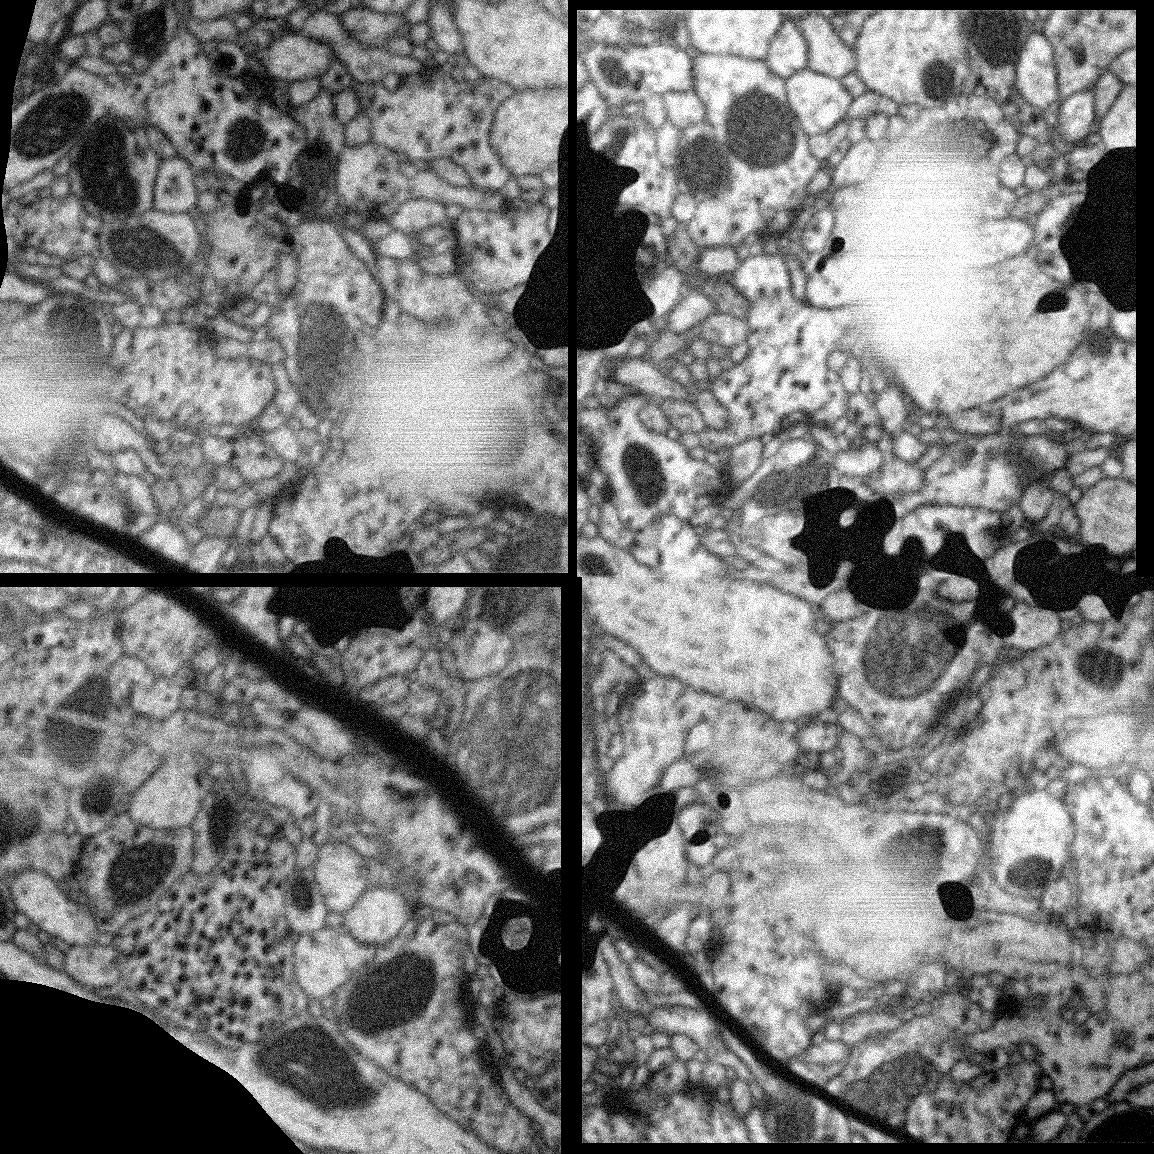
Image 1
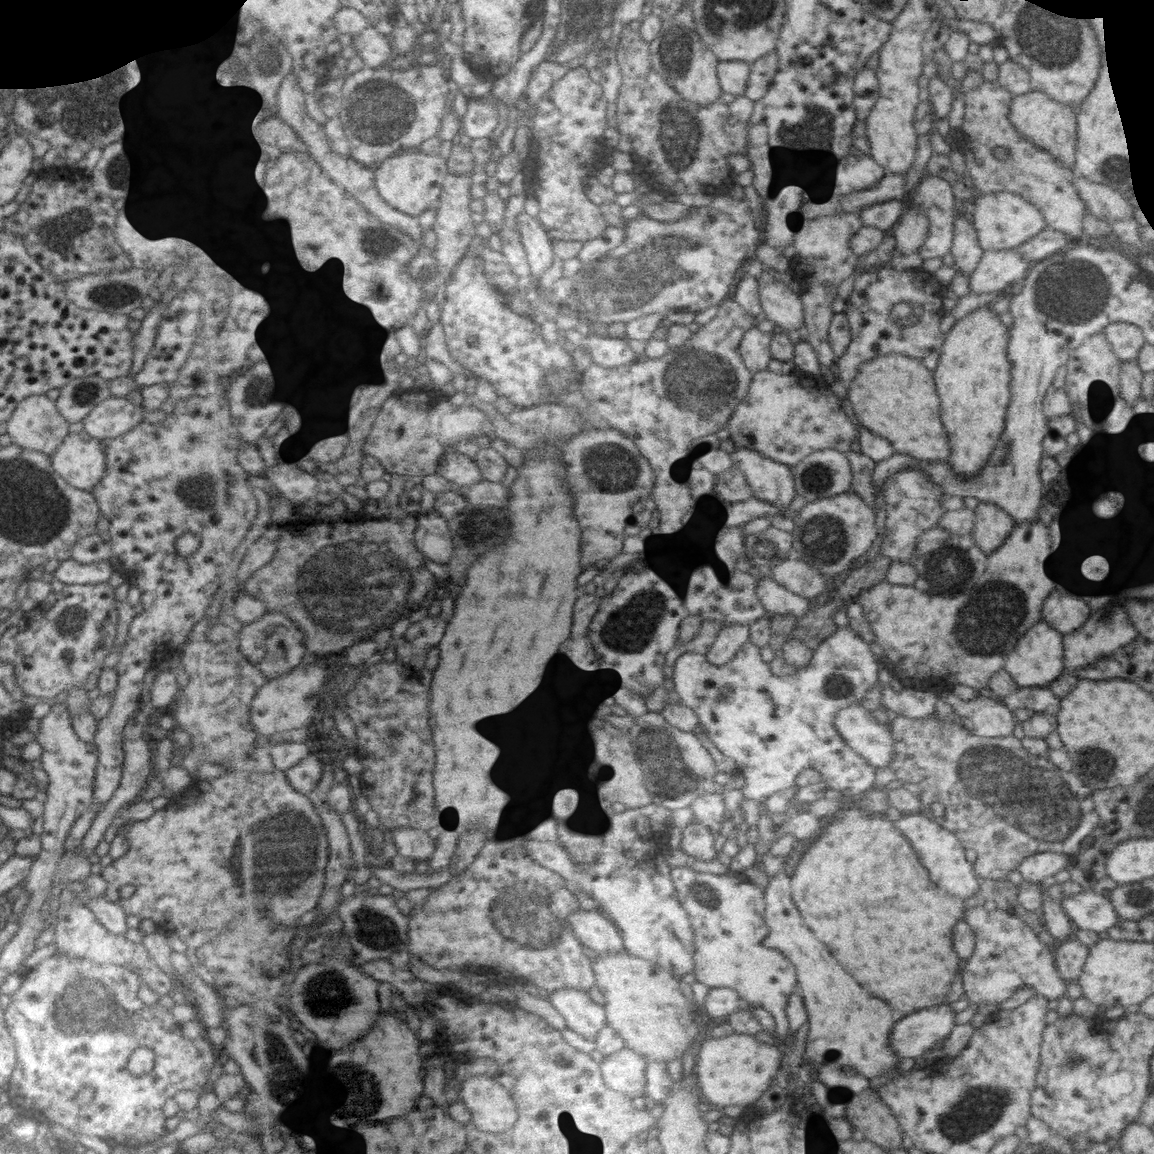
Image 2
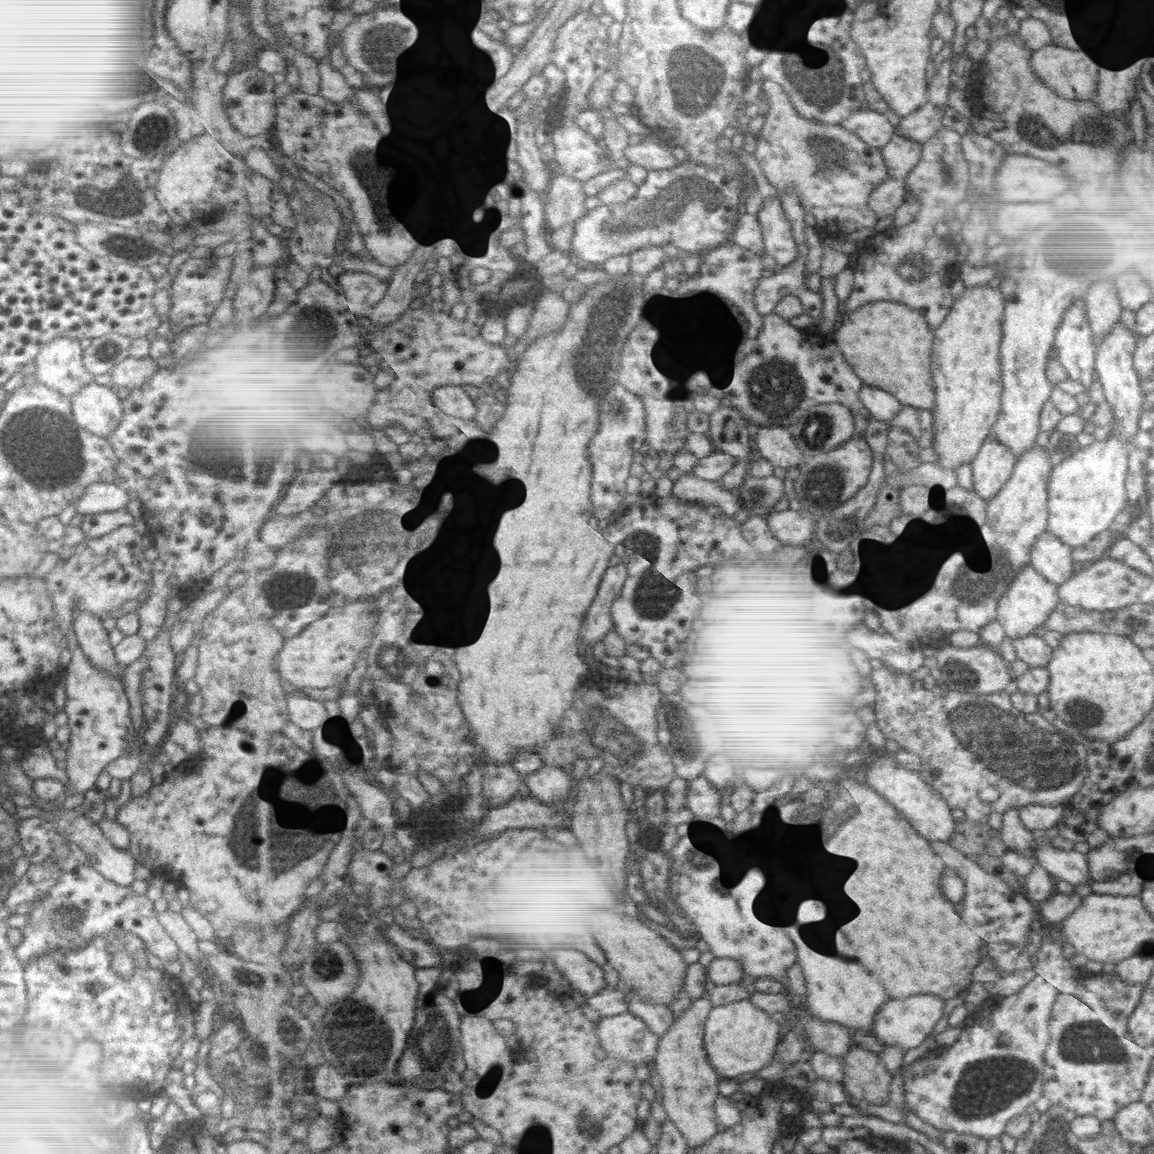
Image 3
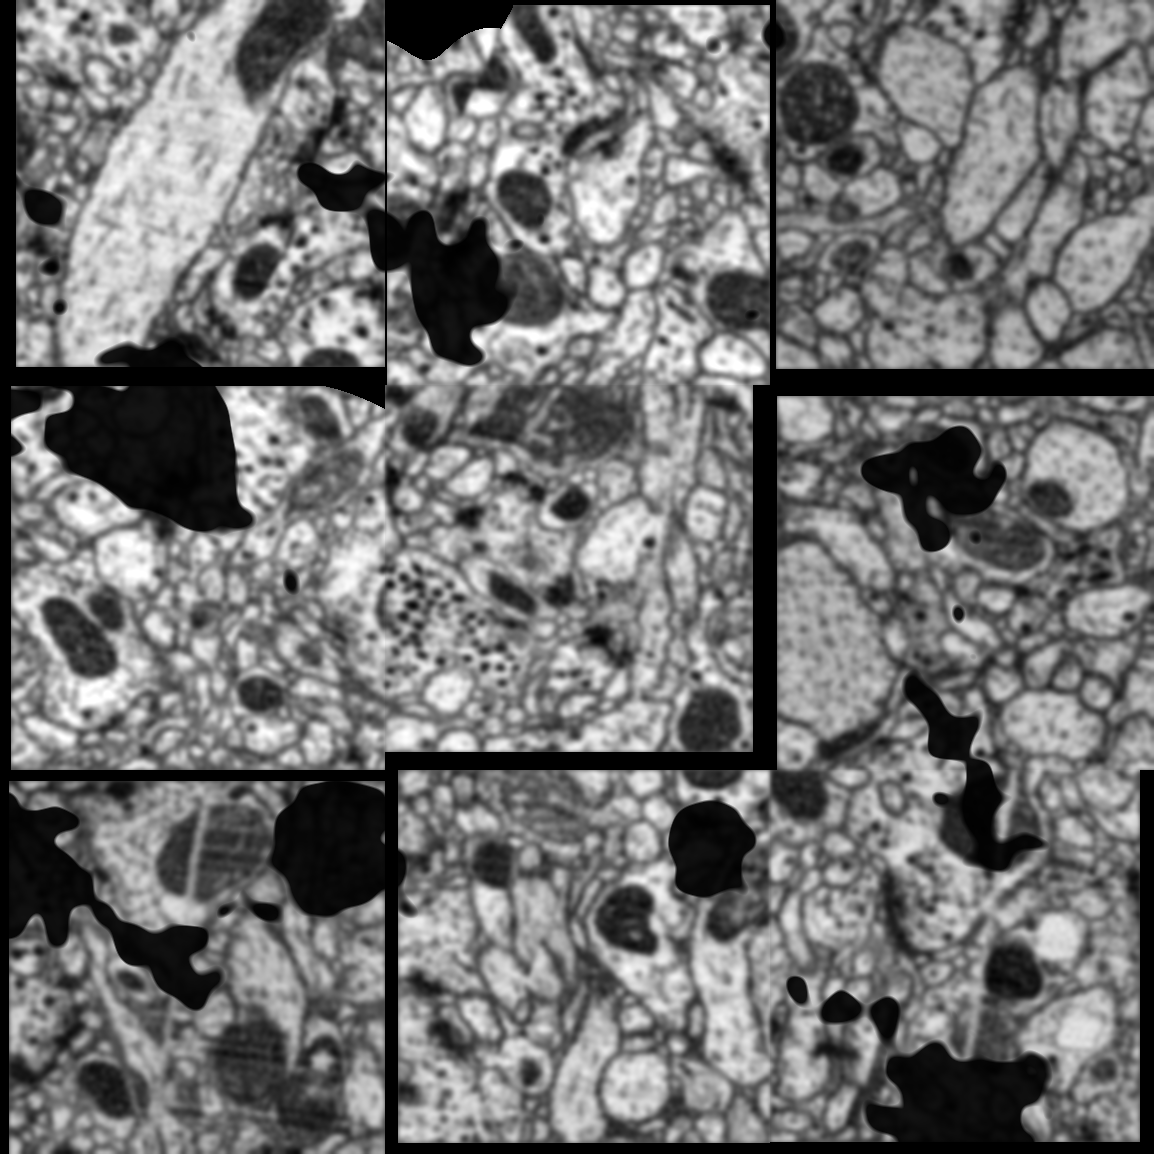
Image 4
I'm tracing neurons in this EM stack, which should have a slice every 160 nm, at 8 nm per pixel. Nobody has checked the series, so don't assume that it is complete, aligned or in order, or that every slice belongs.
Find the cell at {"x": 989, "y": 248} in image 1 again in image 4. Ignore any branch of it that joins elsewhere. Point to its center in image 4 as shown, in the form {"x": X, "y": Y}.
{"x": 843, "y": 533}

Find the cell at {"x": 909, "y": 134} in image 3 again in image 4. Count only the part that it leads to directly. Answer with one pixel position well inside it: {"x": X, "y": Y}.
{"x": 643, "y": 269}

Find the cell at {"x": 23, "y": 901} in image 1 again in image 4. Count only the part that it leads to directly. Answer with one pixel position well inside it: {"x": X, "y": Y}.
{"x": 467, "y": 483}

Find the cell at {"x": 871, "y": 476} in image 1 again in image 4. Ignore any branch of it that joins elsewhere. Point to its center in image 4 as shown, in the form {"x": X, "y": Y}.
{"x": 643, "y": 843}

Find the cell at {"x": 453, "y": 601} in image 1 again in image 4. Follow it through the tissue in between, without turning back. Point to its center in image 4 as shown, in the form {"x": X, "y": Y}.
{"x": 99, "y": 74}

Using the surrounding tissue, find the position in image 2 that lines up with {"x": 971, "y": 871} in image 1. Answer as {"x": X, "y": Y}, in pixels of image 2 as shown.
{"x": 339, "y": 1042}

